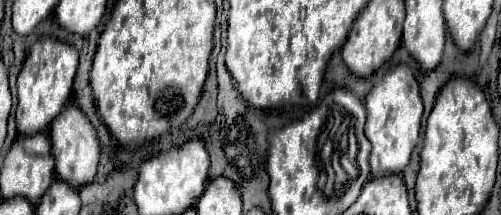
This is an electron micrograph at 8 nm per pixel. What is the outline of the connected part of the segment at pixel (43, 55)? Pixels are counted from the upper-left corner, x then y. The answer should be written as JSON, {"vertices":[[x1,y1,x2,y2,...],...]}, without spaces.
{"vertices":[[41,37,29,51,23,69,17,79,17,129,21,137,37,135,49,129,51,121,61,113,61,109,71,99,71,83,75,77,77,49,65,43,59,43,51,37]]}

